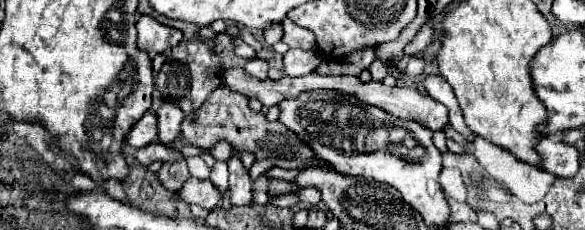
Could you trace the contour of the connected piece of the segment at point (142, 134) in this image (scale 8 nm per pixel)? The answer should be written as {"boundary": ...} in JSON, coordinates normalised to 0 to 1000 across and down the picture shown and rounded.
{"boundary":[[[255,487],[244,496],[241,522],[234,522],[217,574],[214,617],[227,643],[244,643],[258,617],[268,617],[268,504]]]}

